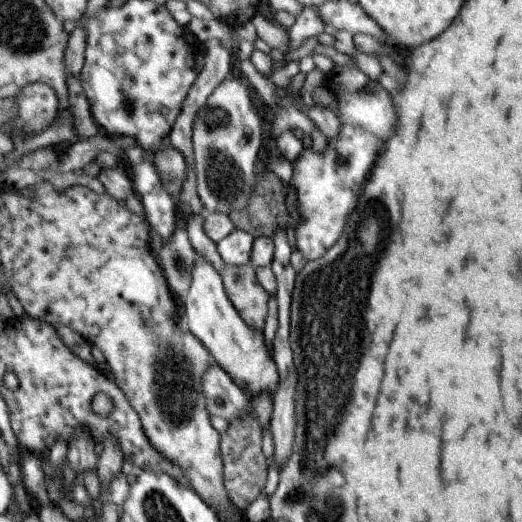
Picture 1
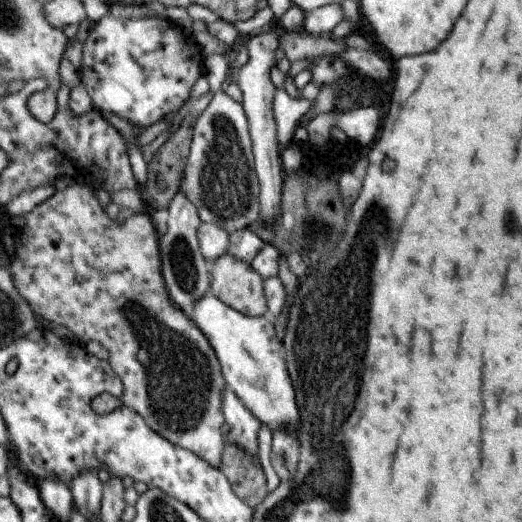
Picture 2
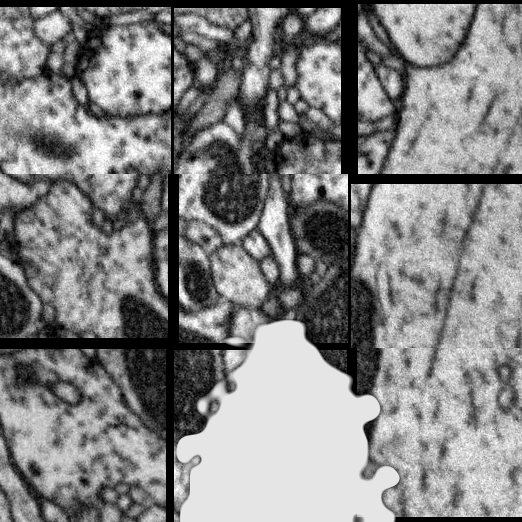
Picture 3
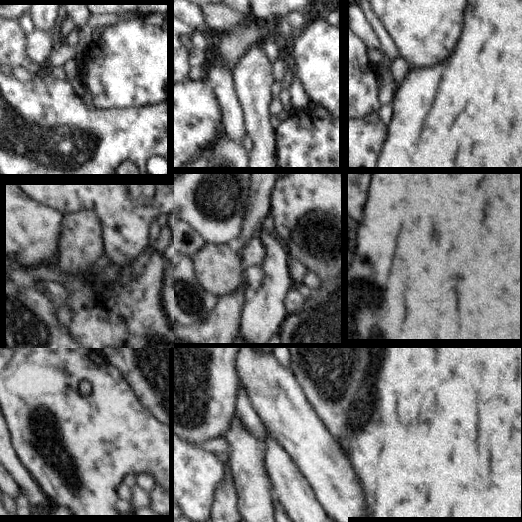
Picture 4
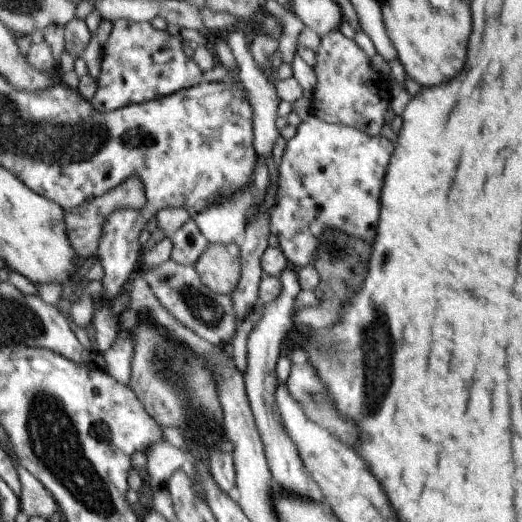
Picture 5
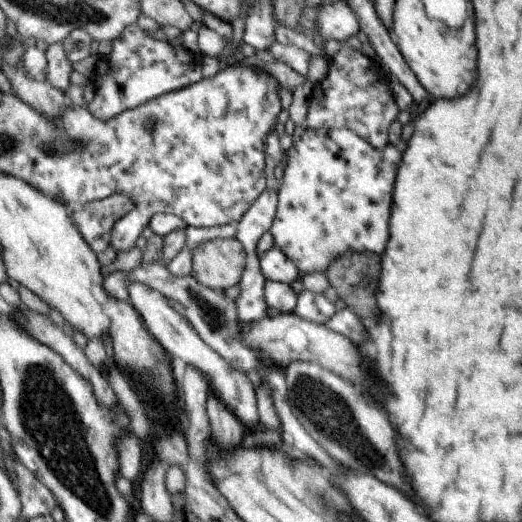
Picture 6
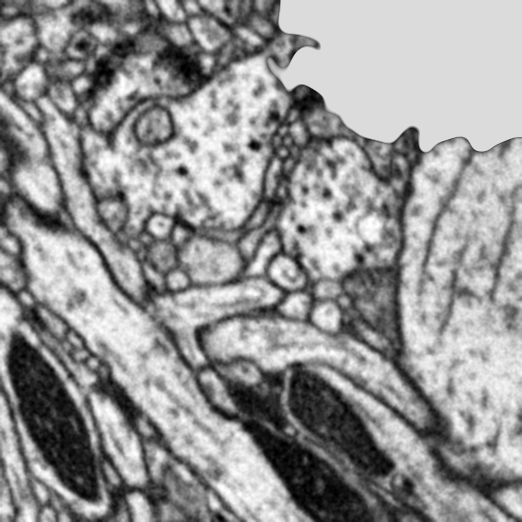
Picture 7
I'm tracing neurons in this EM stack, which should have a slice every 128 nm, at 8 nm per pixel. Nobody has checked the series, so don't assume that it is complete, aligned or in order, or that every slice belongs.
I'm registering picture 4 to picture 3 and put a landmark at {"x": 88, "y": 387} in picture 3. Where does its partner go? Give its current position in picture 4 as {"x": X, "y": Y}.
{"x": 92, "y": 380}

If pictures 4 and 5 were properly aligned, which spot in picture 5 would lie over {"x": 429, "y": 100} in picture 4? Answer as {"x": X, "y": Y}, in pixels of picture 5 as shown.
{"x": 429, "y": 108}

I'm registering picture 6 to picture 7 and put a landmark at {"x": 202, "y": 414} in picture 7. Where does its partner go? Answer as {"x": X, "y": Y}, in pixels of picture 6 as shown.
{"x": 202, "y": 414}

